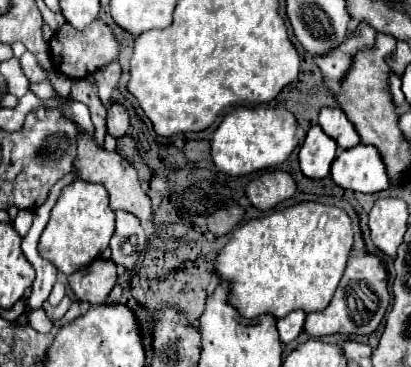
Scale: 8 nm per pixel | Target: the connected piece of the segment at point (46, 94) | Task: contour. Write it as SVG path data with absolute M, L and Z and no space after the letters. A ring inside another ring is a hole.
M48 81L46 83L32 83L30 91L34 91L42 99L54 99L54 95L56 95L56 91L52 89L52 83L48 83Z

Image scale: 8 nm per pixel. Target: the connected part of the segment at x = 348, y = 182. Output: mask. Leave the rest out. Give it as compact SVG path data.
M360 143L342 151L332 163L330 175L336 185L360 193L376 193L390 187L382 157L372 145Z

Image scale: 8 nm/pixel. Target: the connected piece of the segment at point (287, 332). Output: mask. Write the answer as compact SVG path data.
M298 309L296 313L288 313L288 317L278 319L280 341L284 345L290 343L290 341L294 341L304 331L304 321L306 321L306 313L302 309Z

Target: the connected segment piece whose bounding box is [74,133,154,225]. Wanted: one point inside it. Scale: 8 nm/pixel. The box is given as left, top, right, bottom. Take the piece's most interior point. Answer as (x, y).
(94, 164)

